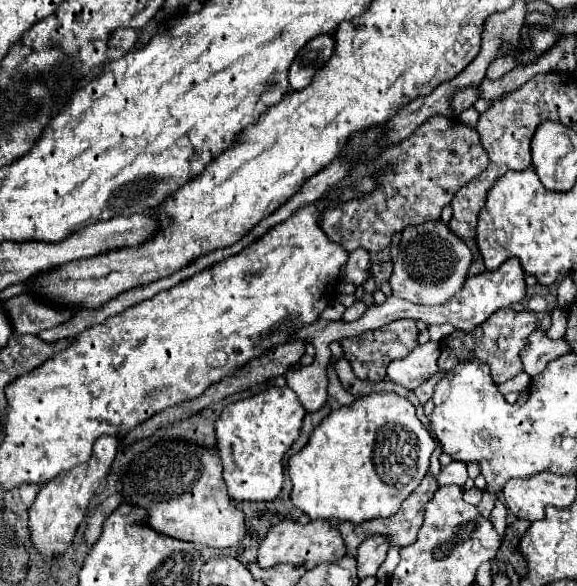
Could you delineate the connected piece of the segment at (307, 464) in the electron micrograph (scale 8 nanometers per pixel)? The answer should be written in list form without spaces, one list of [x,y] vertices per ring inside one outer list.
[[[367,394],[357,398],[349,406],[341,406],[333,410],[309,436],[309,442],[291,456],[289,460],[289,476],[293,482],[291,500],[293,504],[309,514],[311,520],[347,520],[353,524],[361,524],[373,518],[387,518],[397,512],[405,496],[421,484],[423,476],[429,470],[429,456],[435,448],[433,438],[415,416],[413,404],[395,394]]]

